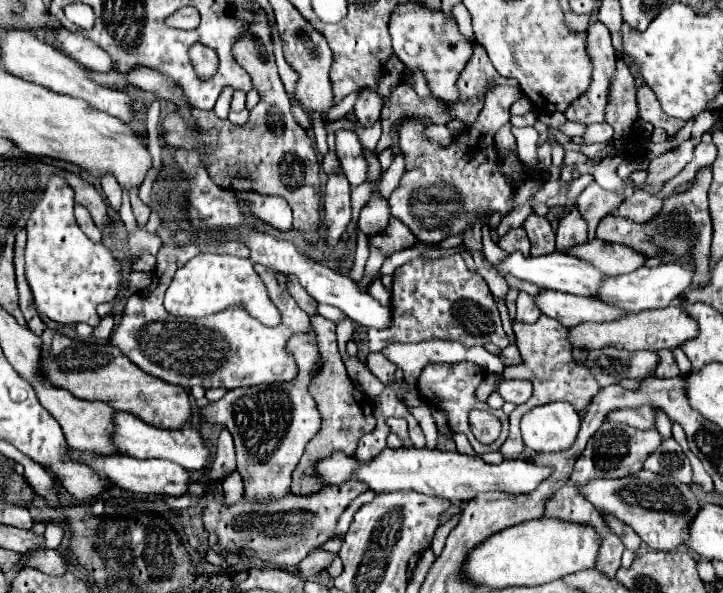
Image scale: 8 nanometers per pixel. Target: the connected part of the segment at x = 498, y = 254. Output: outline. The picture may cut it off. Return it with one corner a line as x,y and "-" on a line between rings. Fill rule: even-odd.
484,225
482,227
482,252
486,259
493,265
496,263
500,263
508,257
508,254
503,251
497,243
493,242
490,233
489,233
489,225

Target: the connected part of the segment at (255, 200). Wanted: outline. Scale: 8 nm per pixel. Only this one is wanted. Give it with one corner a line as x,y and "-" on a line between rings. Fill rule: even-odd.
236,193
236,195
242,201
246,201
250,205
250,211
262,221
278,229
292,227
292,209
282,197
268,197
268,195
258,195
258,193

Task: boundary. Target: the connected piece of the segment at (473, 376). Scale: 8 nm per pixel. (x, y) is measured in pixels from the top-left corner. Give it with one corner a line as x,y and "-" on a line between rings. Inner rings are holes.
468,361
454,363
454,365
448,365
448,363
428,363
428,365
422,369
422,373
420,373
418,381
416,381
416,389
422,394
423,398
428,400
427,402
429,403
438,401
440,407
448,413
448,425
450,425
450,429
452,429
454,433
466,433
470,445
474,447
474,451
476,451
478,455
482,455
482,453
486,453
486,451
496,451
496,449
500,449
500,445
504,443
504,439
506,439
506,435
508,435
508,415
504,415
502,411
494,411
494,415
496,415
496,417
500,419
500,423
502,423
502,433
500,433
500,437
498,437
494,443
484,445
484,443
480,443
480,441
472,435
470,421
468,421
468,413
470,413
472,409
488,411
488,405
486,405
486,403
480,403
480,401
474,399
474,391
476,391
476,387
480,385
480,381
484,379
484,373
486,373
486,371
480,369
480,365
468,363

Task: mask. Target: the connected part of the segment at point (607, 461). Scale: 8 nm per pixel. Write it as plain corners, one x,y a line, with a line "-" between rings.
606,421
598,429
598,433
588,441
584,453
576,459
570,481
578,485
578,483
584,483
588,479
600,479
600,477
614,479
614,477
624,477
628,473
640,471
644,461
660,447
660,443
662,443
662,437
660,437
660,433
656,429
640,431
640,429
628,427
624,423

